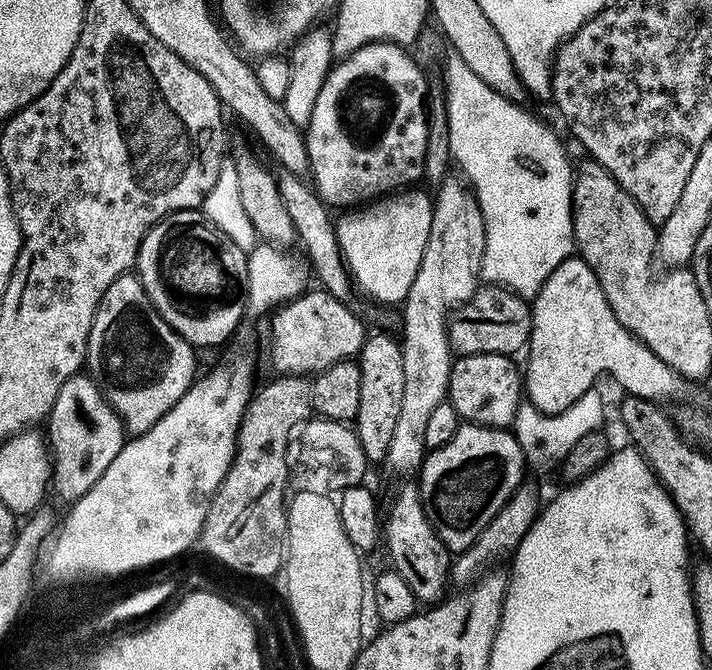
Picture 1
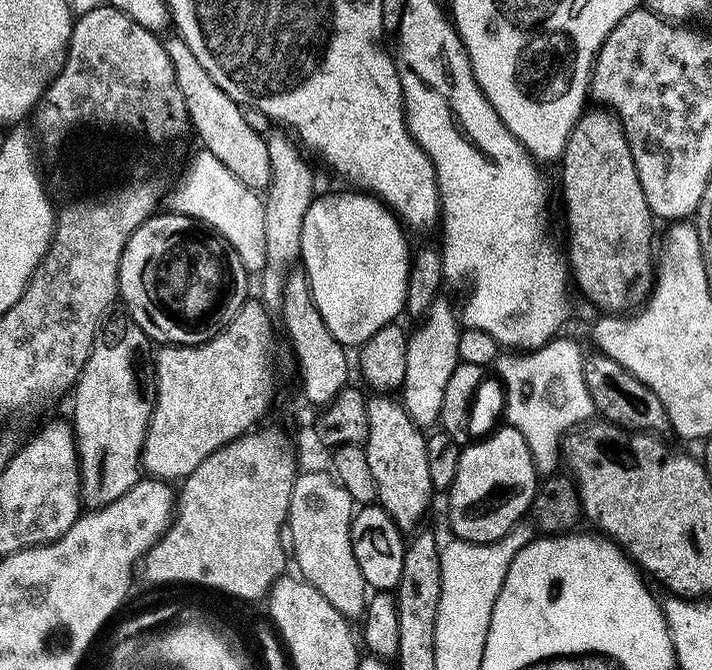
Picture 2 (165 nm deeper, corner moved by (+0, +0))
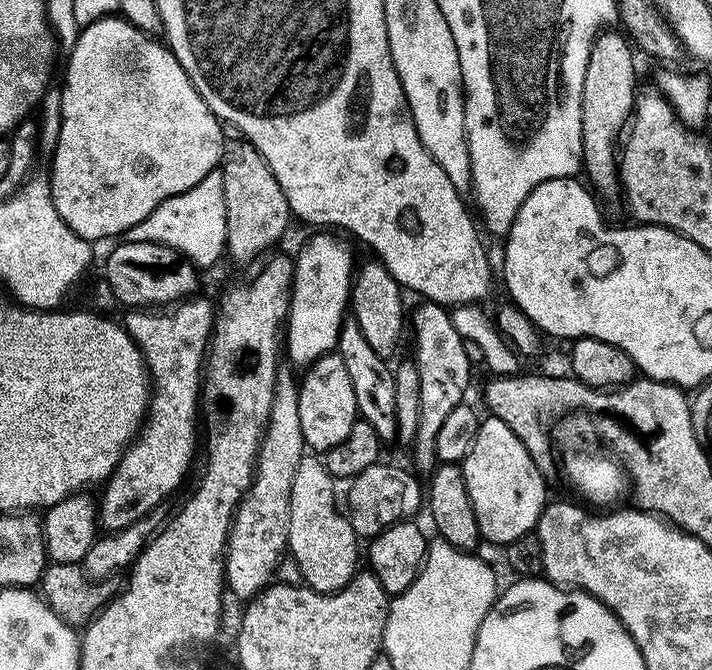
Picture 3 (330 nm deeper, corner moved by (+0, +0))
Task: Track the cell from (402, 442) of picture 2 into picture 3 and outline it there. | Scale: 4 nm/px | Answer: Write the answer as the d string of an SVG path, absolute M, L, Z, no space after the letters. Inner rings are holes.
M355 318L345 319L340 327L340 337L336 343L335 351L346 362L346 371L354 382L354 398L356 411L378 434L382 442L388 442L396 436L396 380L388 369L389 361L383 356L374 354L372 347L366 342L362 334L362 326L358 326Z

